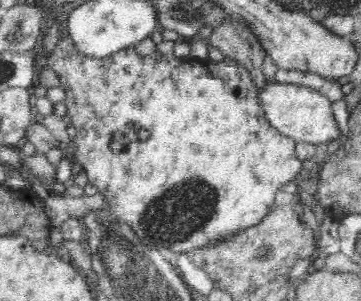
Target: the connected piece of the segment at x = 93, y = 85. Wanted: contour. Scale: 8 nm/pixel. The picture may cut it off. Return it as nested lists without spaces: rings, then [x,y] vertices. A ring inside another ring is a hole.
[[[60,18],[58,23],[60,23],[60,39],[45,62],[57,72],[60,84],[65,90],[66,116],[71,119],[73,127],[77,131],[75,147],[77,147],[78,158],[83,164],[83,170],[86,172],[89,183],[96,186],[99,190],[98,194],[104,196],[108,202],[107,209],[121,223],[129,225],[135,231],[135,236],[139,237],[142,246],[147,244],[155,252],[167,248],[171,252],[187,251],[191,253],[201,245],[209,245],[239,229],[259,224],[272,211],[275,197],[283,188],[282,186],[298,177],[302,164],[295,152],[297,142],[269,125],[257,100],[258,86],[252,81],[249,71],[242,64],[233,60],[224,60],[214,64],[193,64],[193,60],[189,62],[189,59],[177,58],[173,53],[161,54],[158,51],[141,56],[135,51],[134,45],[126,46],[106,57],[90,57],[81,49],[77,49],[77,45],[73,43],[73,39],[69,35],[69,27],[63,23],[63,18]],[[137,126],[145,126],[147,130],[151,128],[149,140],[143,142],[137,138],[136,132],[145,129],[137,128]],[[114,132],[121,132],[124,136],[121,152],[117,154],[114,154],[110,148]]]

